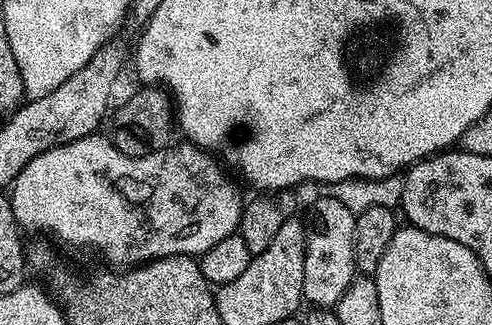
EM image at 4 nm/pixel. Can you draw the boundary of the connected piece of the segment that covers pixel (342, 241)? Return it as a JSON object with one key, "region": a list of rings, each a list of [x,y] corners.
{"region":[[[333,197],[320,199],[312,207],[312,227],[306,231],[306,253],[304,254],[304,280],[302,299],[316,309],[335,308],[336,302],[346,293],[353,279],[357,278],[354,261],[354,225],[356,215],[341,201]]]}

